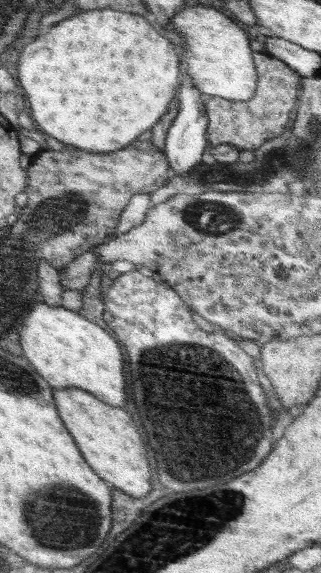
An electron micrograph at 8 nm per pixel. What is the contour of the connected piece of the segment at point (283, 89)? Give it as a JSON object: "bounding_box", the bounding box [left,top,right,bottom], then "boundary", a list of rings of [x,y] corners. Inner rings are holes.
{"bounding_box":[205,52,302,152],"boundary":[[[253,52],[252,57],[258,74],[258,83],[255,96],[251,100],[233,101],[212,97],[205,103],[209,121],[206,137],[210,148],[220,144],[232,144],[239,151],[254,152],[264,142],[281,135],[285,130],[291,110],[299,98],[302,76],[267,52]]]}

